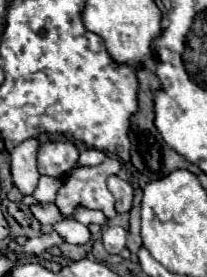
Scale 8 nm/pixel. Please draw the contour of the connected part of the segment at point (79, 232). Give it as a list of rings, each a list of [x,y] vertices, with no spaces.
[[[64,220],[54,226],[42,226],[42,232],[52,232],[52,230],[62,234],[66,238],[66,242],[70,242],[70,244],[86,244],[90,240],[90,230],[76,220]]]

